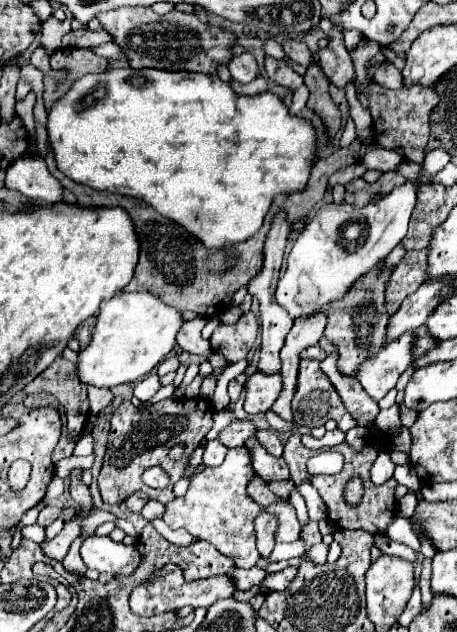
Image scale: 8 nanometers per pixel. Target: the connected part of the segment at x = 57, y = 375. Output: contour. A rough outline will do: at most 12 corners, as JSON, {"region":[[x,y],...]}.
{"region":[[56,358],[24,392],[64,404],[68,436],[84,432],[90,404],[76,364]]}

